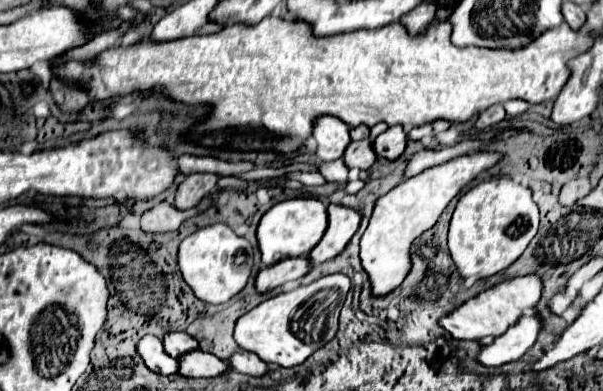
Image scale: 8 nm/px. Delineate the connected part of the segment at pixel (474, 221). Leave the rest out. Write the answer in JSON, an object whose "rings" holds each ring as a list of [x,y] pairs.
{"rings":[[[498,177],[474,185],[460,197],[450,221],[448,249],[464,279],[486,279],[510,267],[524,253],[536,233],[538,205],[532,201],[532,191],[508,177]]]}

